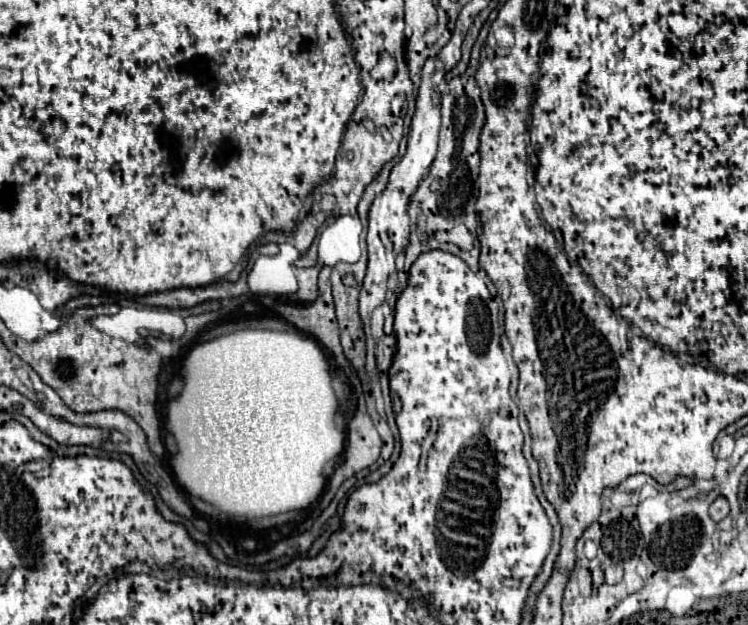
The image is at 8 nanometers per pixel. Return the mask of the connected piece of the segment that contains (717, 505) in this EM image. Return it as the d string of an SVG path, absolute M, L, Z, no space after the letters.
M718 497L709 508L709 515L715 522L720 522L730 513L730 507L724 497Z

